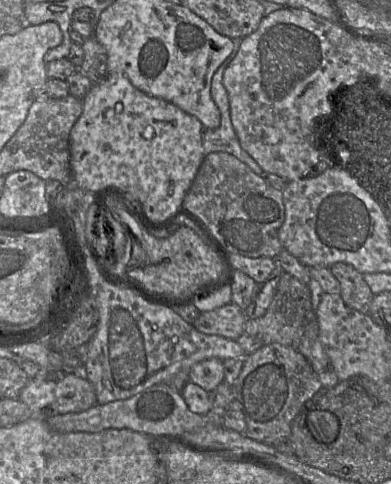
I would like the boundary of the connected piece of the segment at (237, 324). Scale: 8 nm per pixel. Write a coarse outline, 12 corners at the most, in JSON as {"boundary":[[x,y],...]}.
{"boundary":[[229,303],[202,312],[193,326],[206,335],[237,340],[244,311]]}

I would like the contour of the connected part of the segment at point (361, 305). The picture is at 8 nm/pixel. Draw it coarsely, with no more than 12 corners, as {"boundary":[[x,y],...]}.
{"boundary":[[343,262],[330,271],[344,303],[368,312],[374,295],[363,274]]}

